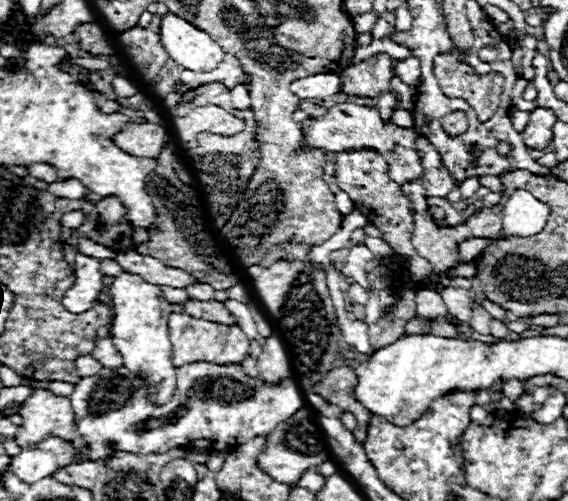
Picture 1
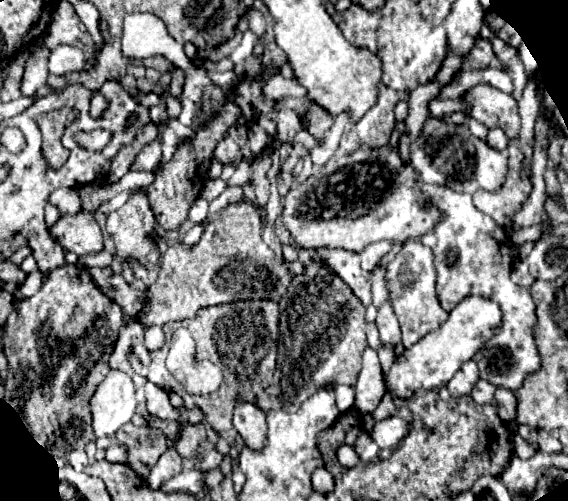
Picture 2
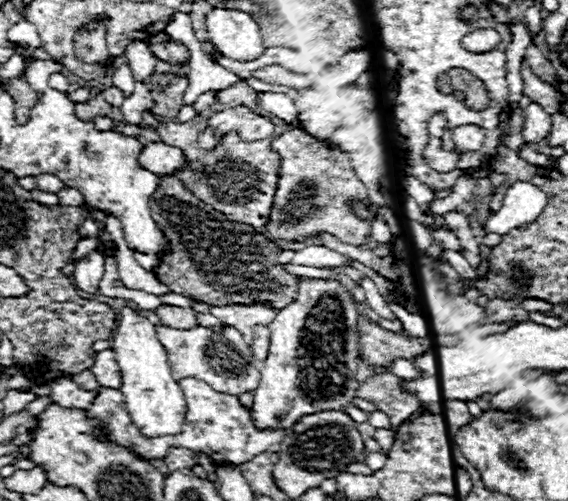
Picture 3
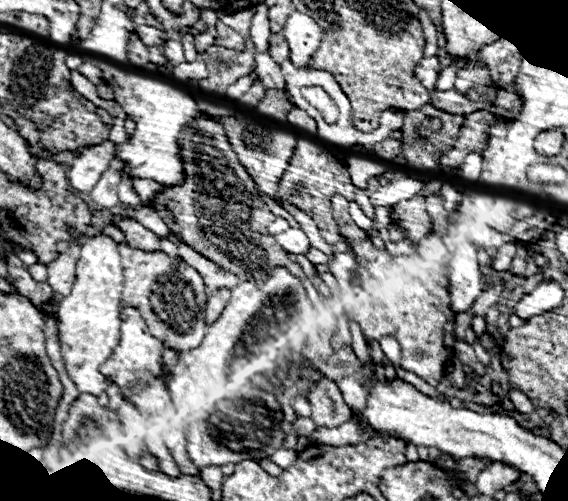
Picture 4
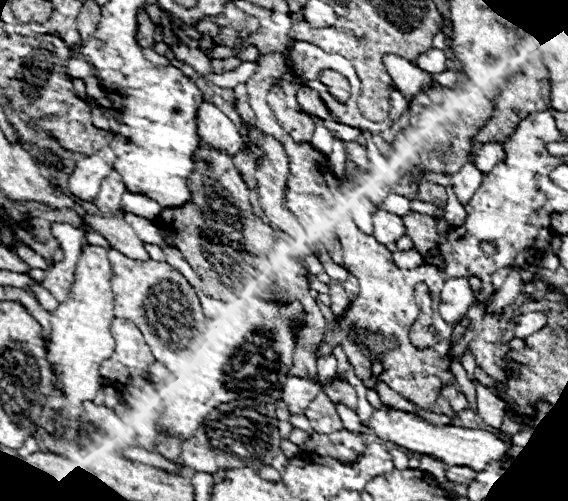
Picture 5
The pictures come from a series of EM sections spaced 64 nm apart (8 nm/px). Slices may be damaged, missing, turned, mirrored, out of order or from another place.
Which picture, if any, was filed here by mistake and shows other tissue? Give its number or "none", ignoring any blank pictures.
none

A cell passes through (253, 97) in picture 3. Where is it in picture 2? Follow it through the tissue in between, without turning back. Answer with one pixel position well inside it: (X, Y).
(241, 336)

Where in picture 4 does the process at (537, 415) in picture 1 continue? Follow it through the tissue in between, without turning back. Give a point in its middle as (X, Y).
(496, 478)

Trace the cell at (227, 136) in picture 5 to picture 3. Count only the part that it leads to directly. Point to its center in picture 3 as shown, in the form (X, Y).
(158, 157)

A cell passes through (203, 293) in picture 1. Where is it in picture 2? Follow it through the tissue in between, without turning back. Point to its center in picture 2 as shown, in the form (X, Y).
(373, 337)

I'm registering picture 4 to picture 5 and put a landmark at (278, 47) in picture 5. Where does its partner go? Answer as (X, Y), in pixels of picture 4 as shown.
(264, 65)

